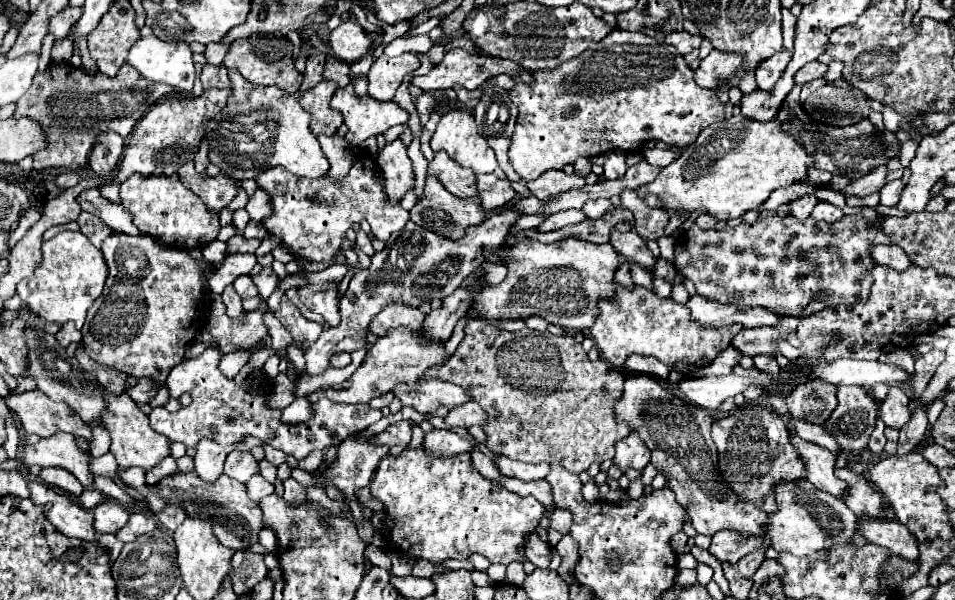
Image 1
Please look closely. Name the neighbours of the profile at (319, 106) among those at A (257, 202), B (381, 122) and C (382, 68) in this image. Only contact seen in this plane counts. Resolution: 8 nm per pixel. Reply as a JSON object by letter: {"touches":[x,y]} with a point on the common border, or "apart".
{"A":"apart","B":{"touches":[333,108]},"C":"apart"}

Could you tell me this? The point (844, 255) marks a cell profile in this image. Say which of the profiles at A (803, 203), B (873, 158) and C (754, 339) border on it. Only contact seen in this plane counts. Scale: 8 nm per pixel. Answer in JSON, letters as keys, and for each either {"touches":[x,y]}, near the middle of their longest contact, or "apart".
{"A":{"touches":[799,219]},"B":"apart","C":{"touches":[790,316]}}

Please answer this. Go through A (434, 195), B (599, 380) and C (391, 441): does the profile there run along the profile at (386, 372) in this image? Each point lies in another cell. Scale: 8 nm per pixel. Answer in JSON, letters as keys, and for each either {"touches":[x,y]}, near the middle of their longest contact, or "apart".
{"A":"apart","B":{"touches":[435,364]},"C":"apart"}

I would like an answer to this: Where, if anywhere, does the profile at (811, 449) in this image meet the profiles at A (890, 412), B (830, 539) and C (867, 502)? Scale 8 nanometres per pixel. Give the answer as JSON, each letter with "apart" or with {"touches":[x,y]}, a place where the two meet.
{"A":"apart","B":{"touches":[822,489]},"C":{"touches":[842,482]}}

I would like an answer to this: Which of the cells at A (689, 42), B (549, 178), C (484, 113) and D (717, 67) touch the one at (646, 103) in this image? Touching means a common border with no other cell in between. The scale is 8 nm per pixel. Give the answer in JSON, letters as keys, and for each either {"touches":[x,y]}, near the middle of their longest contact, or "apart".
{"A":{"touches":[673,47]},"B":{"touches":[542,173]},"C":{"touches":[507,154]},"D":{"touches":[701,85]}}

